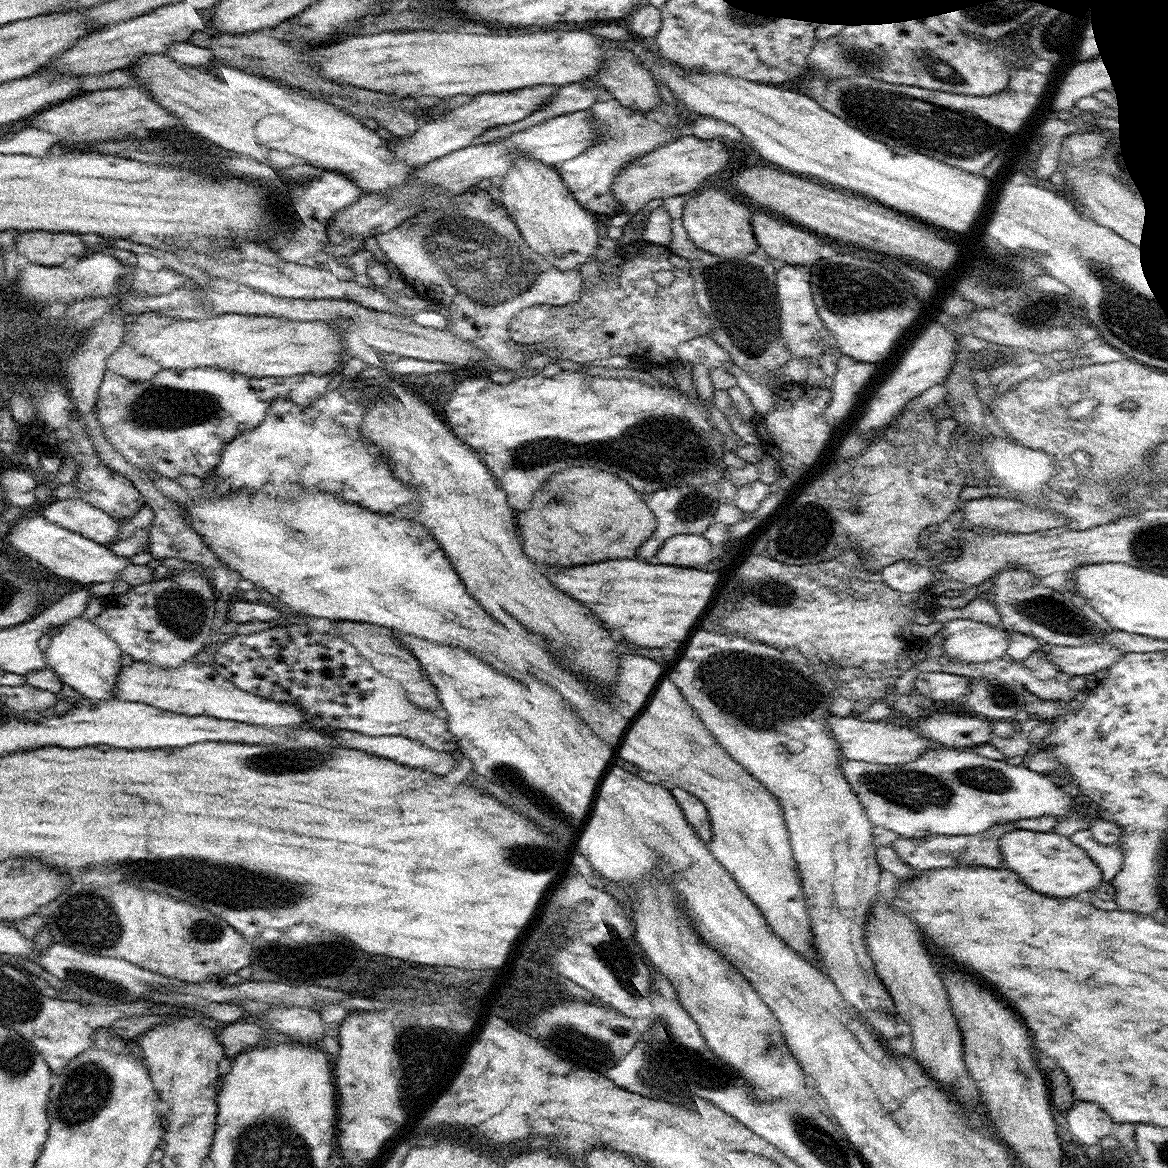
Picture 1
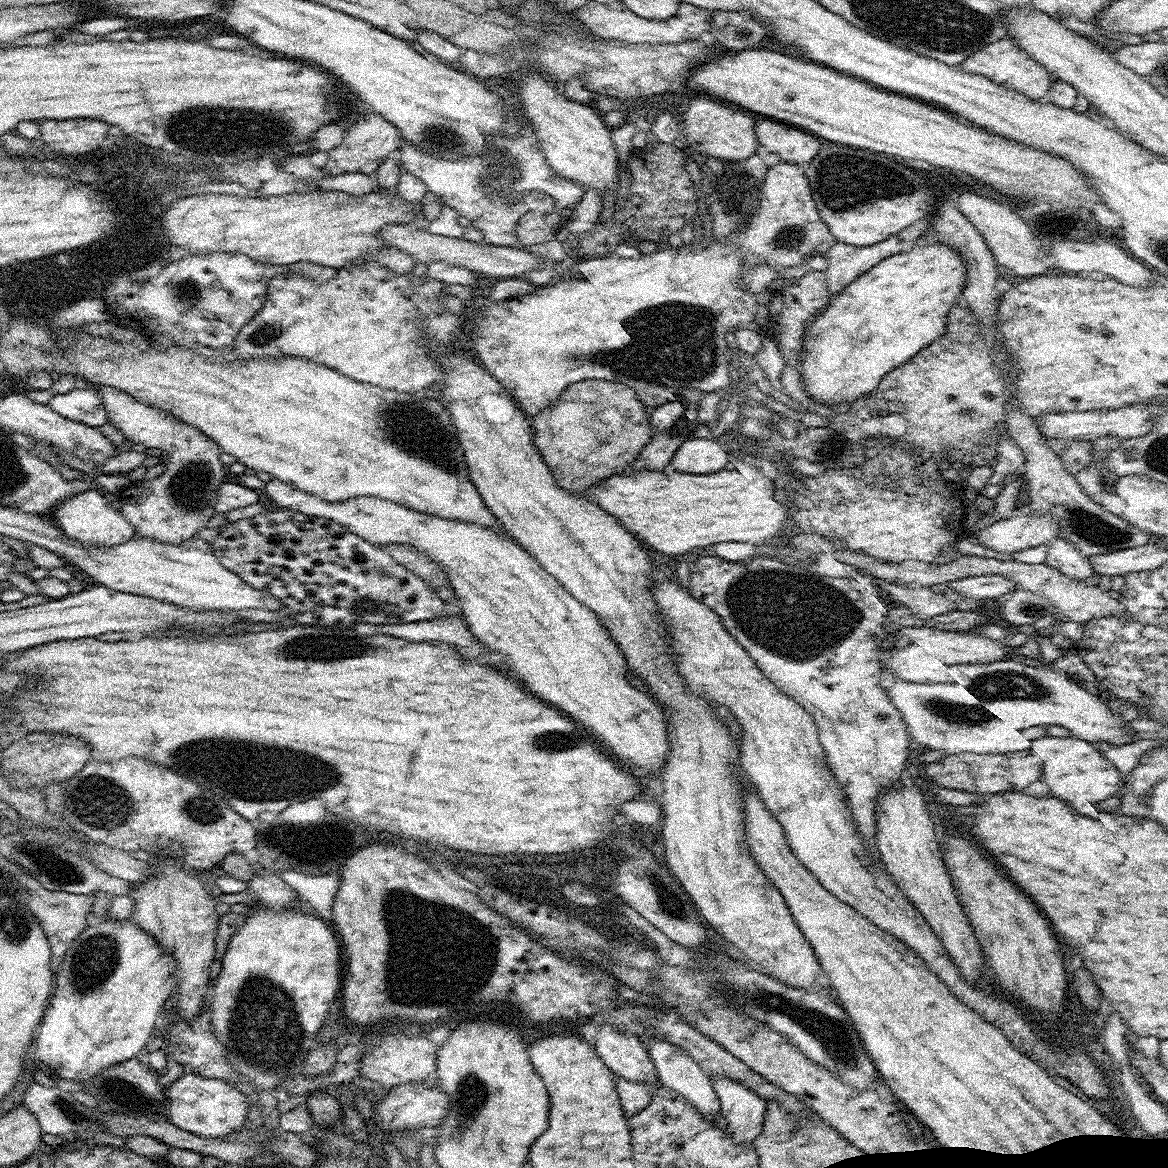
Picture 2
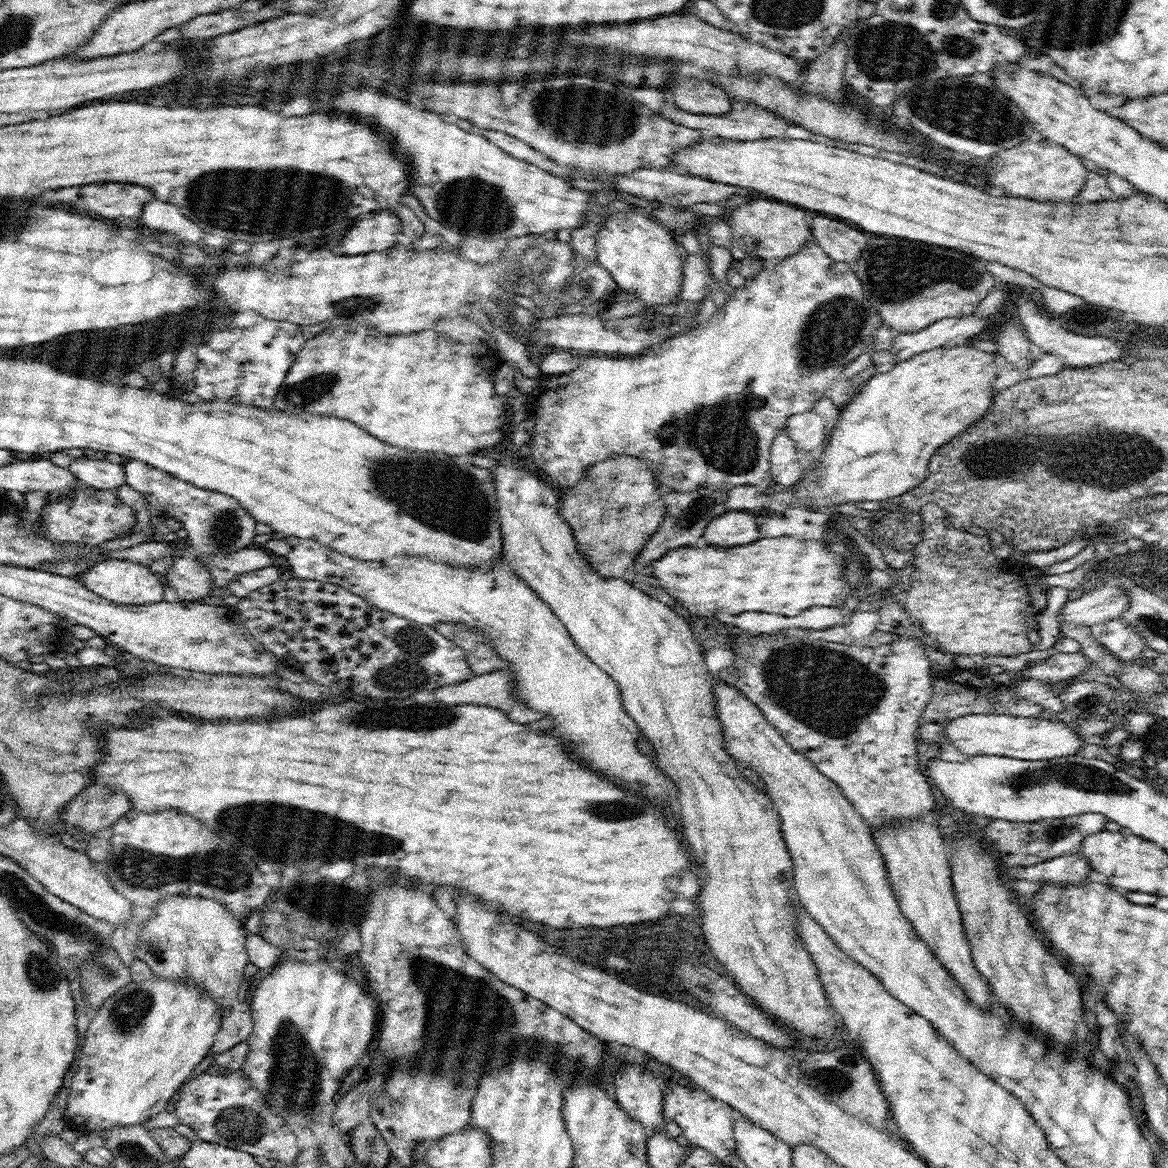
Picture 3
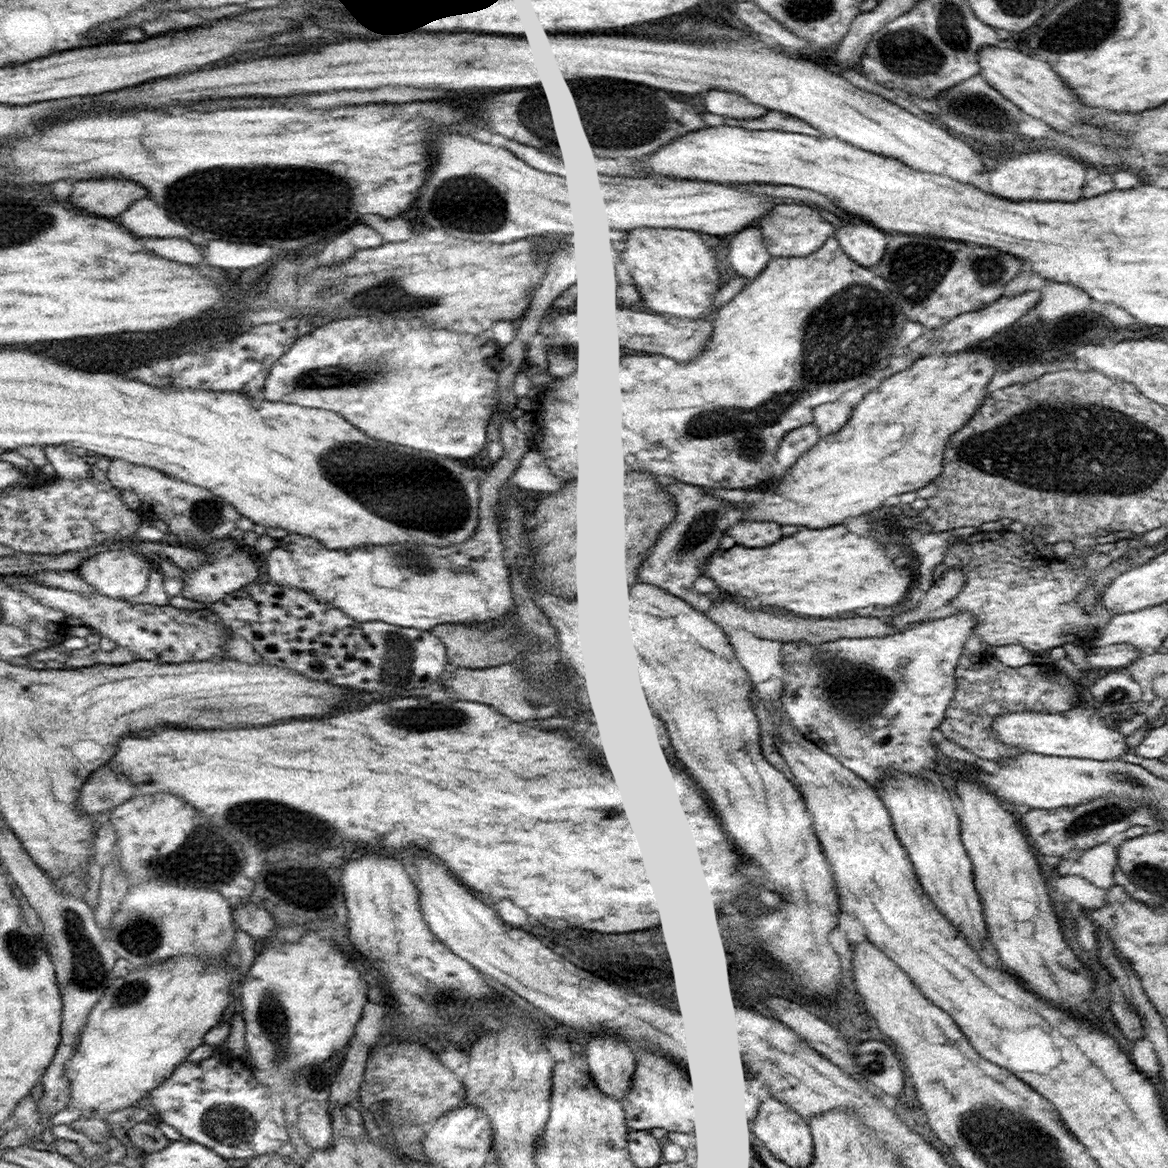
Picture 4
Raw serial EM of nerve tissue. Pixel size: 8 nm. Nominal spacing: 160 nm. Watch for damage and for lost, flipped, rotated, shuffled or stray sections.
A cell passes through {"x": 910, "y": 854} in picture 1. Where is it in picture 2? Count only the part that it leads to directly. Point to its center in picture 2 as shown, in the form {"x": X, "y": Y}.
{"x": 976, "y": 773}

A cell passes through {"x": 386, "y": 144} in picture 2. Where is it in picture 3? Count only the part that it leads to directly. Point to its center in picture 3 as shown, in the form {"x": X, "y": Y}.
{"x": 377, "y": 232}

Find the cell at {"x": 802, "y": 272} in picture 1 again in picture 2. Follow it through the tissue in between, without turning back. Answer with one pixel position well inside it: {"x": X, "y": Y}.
{"x": 664, "y": 319}

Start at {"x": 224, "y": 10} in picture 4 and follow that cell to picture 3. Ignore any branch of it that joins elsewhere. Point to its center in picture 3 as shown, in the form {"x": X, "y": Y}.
{"x": 206, "y": 26}

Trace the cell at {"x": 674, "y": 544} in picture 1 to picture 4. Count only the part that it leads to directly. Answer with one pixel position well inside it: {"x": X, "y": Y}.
{"x": 753, "y": 534}

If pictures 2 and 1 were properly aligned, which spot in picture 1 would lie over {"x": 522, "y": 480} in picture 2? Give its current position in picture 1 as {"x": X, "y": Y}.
{"x": 510, "y": 572}

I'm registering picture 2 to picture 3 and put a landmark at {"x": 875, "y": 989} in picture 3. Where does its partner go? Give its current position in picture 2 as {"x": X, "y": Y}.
{"x": 847, "y": 916}

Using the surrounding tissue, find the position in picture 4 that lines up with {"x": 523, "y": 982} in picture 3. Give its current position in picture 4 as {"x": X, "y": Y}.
{"x": 508, "y": 984}

